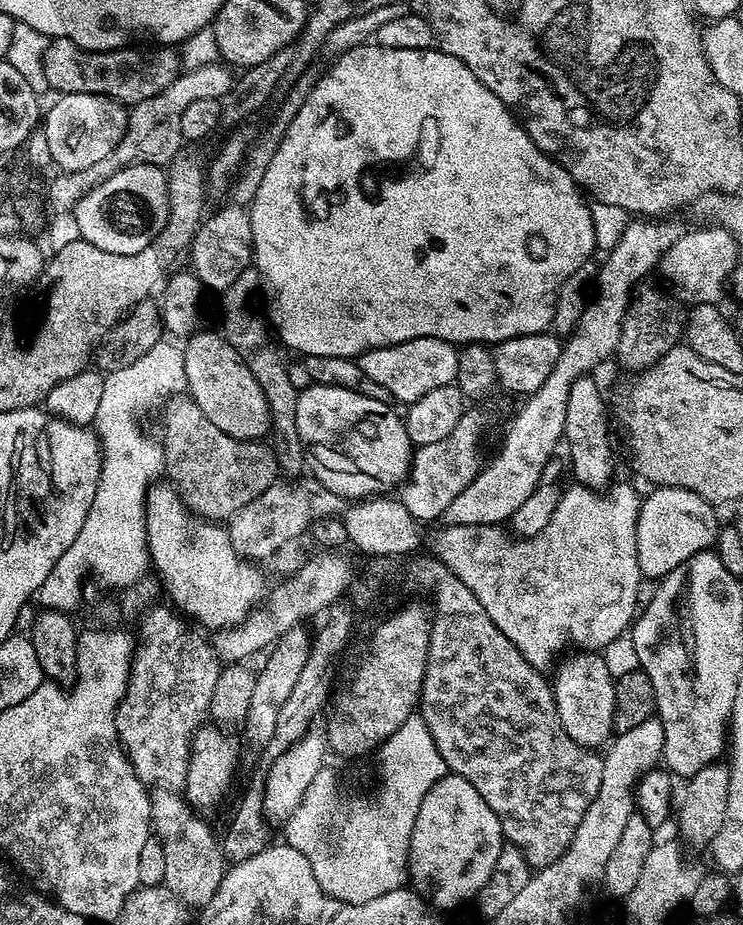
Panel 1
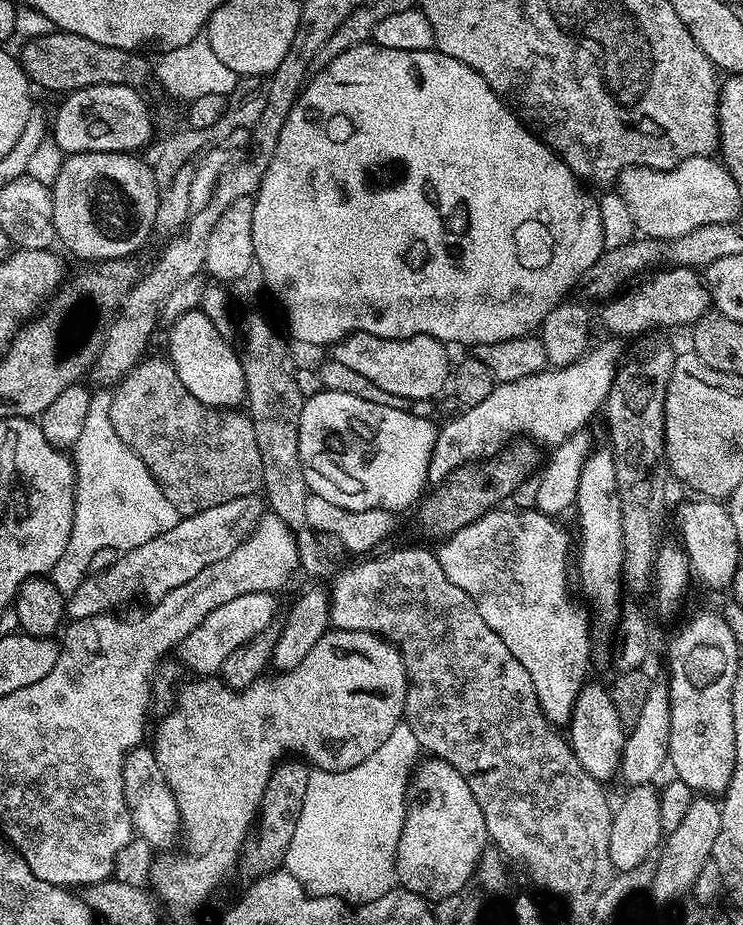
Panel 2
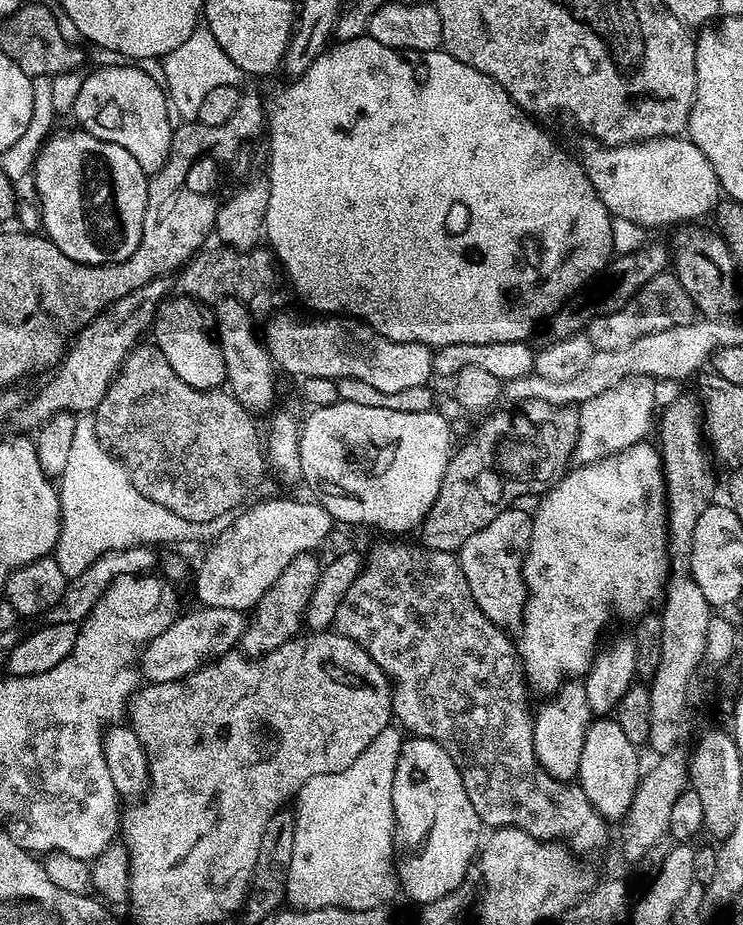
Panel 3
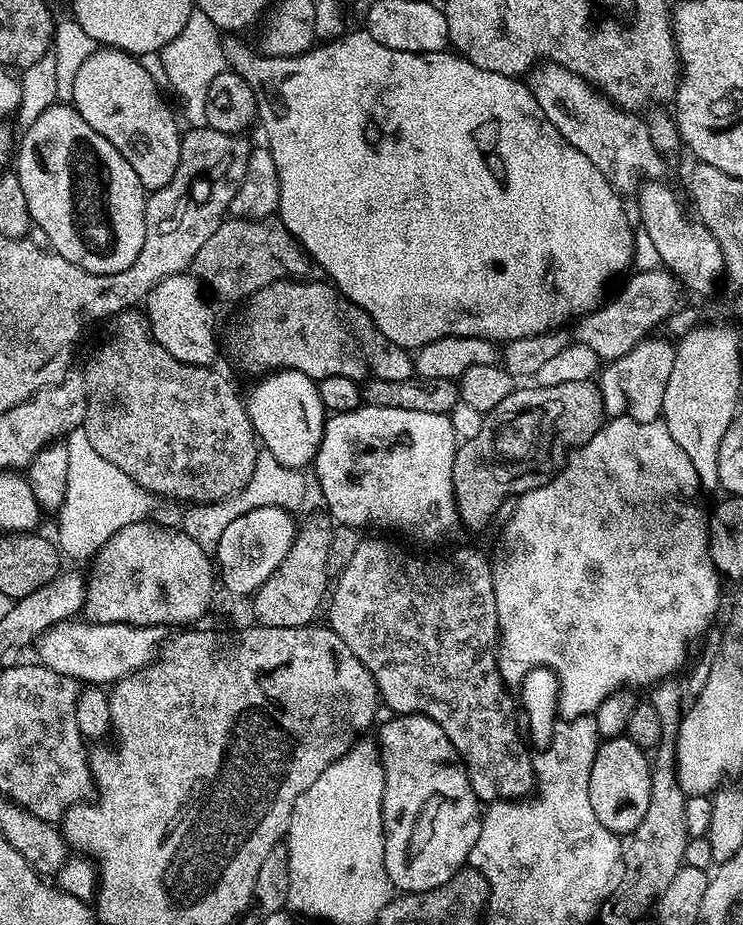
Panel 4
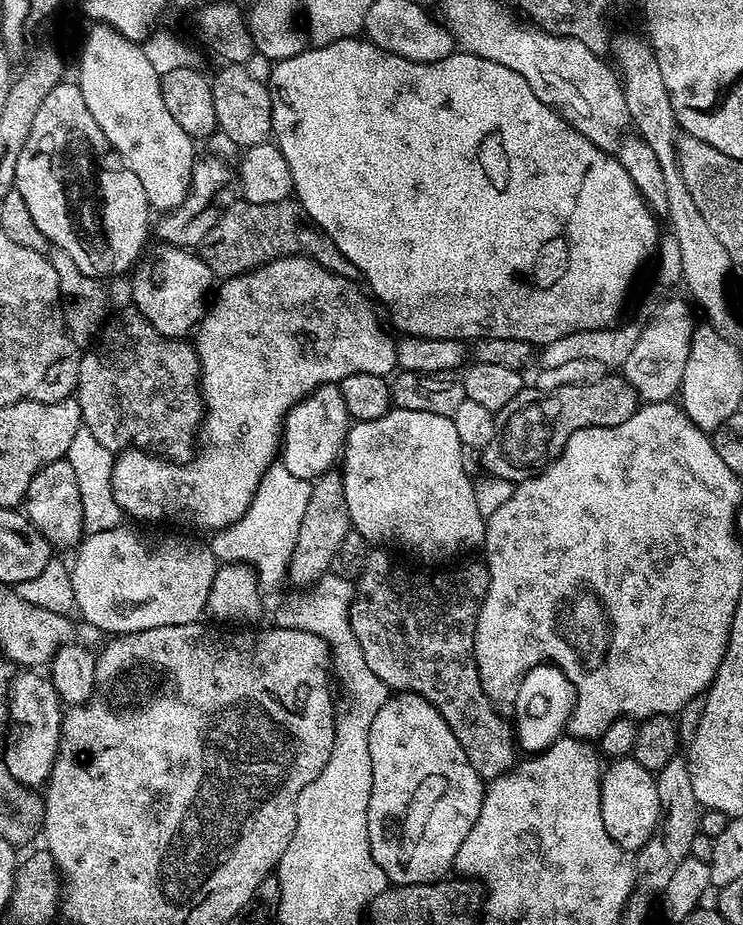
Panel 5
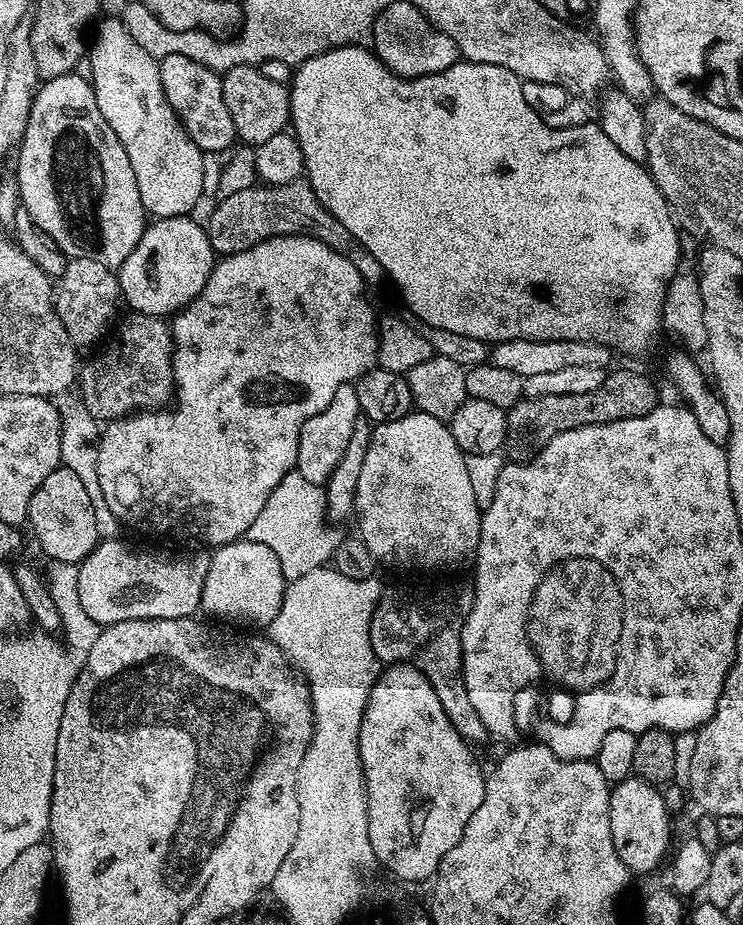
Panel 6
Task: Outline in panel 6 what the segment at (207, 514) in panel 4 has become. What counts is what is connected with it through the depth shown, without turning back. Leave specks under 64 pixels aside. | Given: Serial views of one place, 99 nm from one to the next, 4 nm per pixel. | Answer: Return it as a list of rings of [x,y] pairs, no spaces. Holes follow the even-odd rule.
[[[292,469],[271,492],[266,506],[248,528],[246,536],[247,539],[272,548],[274,554],[278,556],[284,579],[291,582],[300,578],[302,574],[308,574],[312,569],[323,567],[331,559],[342,539],[341,533],[338,534],[332,527],[334,526],[327,517],[325,491],[319,485],[307,482],[299,471]]]

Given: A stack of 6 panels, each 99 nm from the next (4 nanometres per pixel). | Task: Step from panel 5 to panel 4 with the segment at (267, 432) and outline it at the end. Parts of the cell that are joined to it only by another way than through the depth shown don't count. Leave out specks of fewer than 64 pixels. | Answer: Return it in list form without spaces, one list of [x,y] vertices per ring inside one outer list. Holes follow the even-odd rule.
[[[279,280],[249,296],[243,305],[240,325],[236,328],[236,348],[248,364],[263,370],[298,370],[319,382],[328,376],[341,376],[357,382],[389,380],[402,382],[414,376],[414,360],[409,349],[391,344],[374,326],[374,322],[361,308],[340,295],[331,283],[316,284],[303,280]]]

